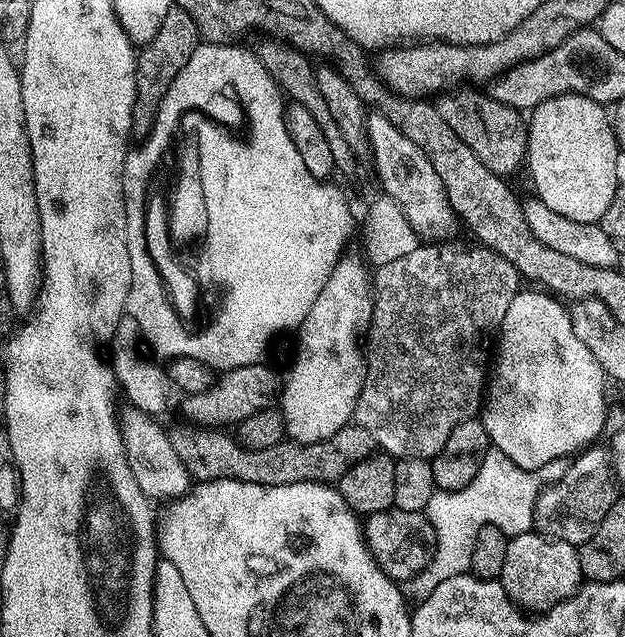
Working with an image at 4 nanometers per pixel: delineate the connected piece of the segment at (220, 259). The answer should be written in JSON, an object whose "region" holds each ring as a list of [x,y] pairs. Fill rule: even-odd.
{"region":[[[202,42],[195,49],[195,53],[191,53],[191,61],[187,61],[187,65],[183,65],[181,70],[182,78],[200,78],[203,73],[201,67],[218,67],[215,77],[227,79],[228,86],[237,96],[240,110],[253,115],[253,143],[243,149],[243,154],[250,162],[243,163],[240,159],[233,166],[235,171],[241,173],[241,179],[245,179],[243,185],[232,185],[233,227],[225,227],[225,235],[221,235],[221,227],[217,227],[217,235],[213,235],[213,239],[203,239],[203,243],[213,243],[213,264],[209,275],[225,290],[225,300],[221,303],[217,320],[202,335],[188,335],[185,332],[186,324],[170,303],[159,269],[148,252],[147,237],[144,236],[146,202],[151,195],[149,178],[152,177],[153,170],[160,165],[161,158],[171,149],[163,147],[161,130],[166,122],[160,112],[157,114],[155,126],[144,140],[145,145],[139,148],[136,146],[125,156],[125,172],[121,174],[127,217],[127,254],[131,257],[131,289],[127,289],[126,315],[135,317],[141,330],[141,338],[147,344],[148,350],[150,347],[154,351],[149,350],[154,356],[165,355],[166,360],[178,357],[194,359],[221,373],[262,362],[266,358],[264,355],[269,342],[280,331],[292,332],[300,327],[311,305],[315,305],[315,297],[319,297],[323,285],[327,285],[327,277],[331,277],[337,263],[342,262],[341,250],[353,231],[353,215],[349,212],[349,203],[345,200],[344,193],[335,184],[329,183],[333,181],[322,181],[312,175],[307,165],[303,165],[303,157],[293,143],[286,141],[280,134],[273,135],[273,123],[269,120],[269,103],[265,100],[269,95],[269,87],[271,88],[269,74],[252,50],[241,55],[241,49],[240,46],[228,43]]]}

